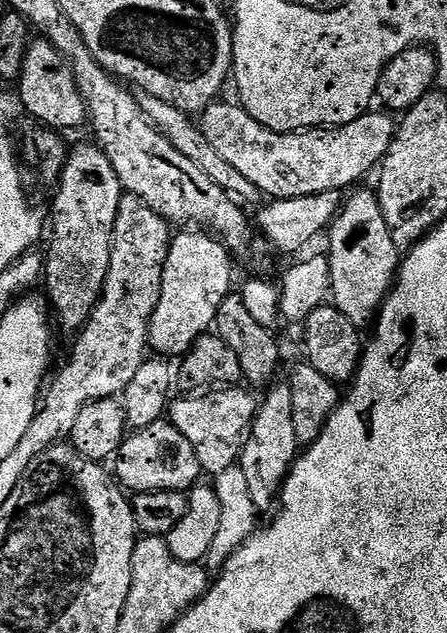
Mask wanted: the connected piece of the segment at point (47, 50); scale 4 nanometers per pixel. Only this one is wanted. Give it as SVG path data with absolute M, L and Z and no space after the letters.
M33 41L24 54L24 67L18 79L18 101L25 111L37 118L41 127L57 132L76 130L86 122L84 97L76 83L72 66L52 45Z

